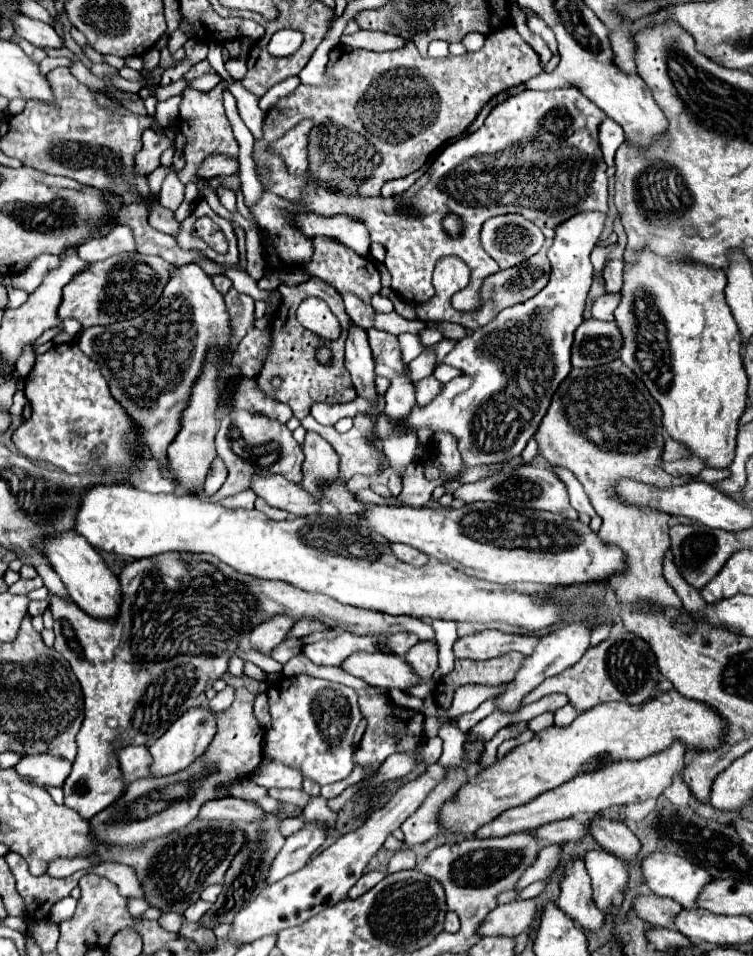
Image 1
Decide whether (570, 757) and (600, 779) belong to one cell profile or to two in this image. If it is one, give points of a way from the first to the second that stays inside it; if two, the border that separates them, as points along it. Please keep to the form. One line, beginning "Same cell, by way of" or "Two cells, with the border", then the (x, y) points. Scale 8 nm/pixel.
Two cells, with the border (549, 791), (557, 788), (557, 786), (561, 786), (563, 782), (574, 778), (577, 774), (598, 770), (611, 762), (617, 762), (617, 760), (635, 760)

